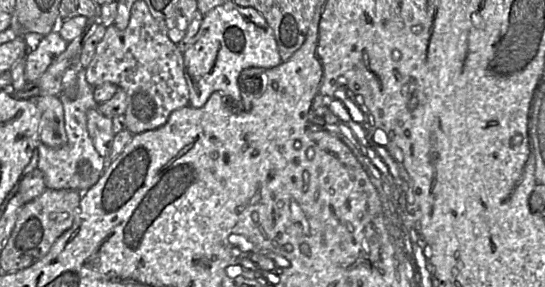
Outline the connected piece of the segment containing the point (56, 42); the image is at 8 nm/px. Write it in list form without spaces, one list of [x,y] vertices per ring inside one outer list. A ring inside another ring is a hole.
[[[58,32],[38,38],[26,54],[25,78],[28,82],[37,80],[67,48],[66,42]]]

